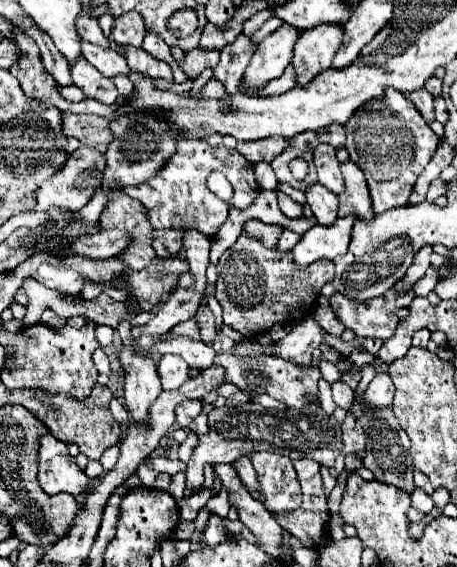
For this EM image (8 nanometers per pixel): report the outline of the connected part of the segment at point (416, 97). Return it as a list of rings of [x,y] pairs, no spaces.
[[[425,88],[413,90],[411,93],[407,92],[405,98],[409,98],[419,108],[419,112],[423,114],[423,118],[425,118],[427,124],[431,124],[435,120],[435,114],[433,114],[433,96]]]

